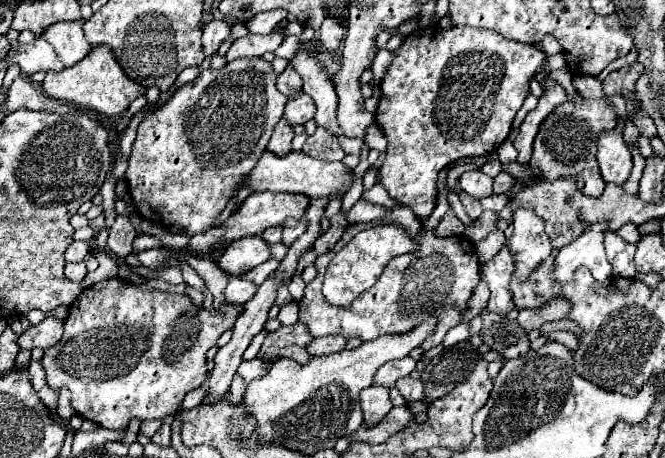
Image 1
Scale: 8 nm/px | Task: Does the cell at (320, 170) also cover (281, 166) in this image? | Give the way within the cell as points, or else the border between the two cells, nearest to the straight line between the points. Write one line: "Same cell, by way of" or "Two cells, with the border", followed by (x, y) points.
Same cell, by way of (301, 171)

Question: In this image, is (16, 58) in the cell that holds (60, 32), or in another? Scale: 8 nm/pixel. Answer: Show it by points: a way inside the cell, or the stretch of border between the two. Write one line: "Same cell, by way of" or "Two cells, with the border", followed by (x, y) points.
Two cells, with the border (39, 36), (45, 39), (45, 41), (48, 41), (53, 46), (55, 53), (63, 62), (64, 68)

